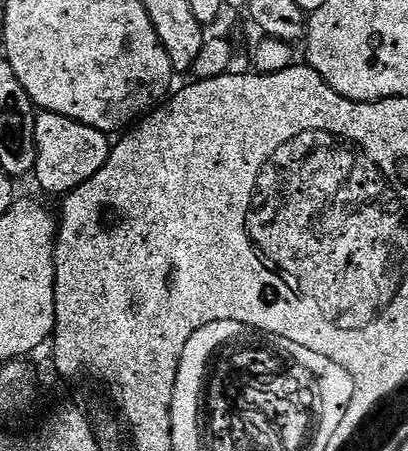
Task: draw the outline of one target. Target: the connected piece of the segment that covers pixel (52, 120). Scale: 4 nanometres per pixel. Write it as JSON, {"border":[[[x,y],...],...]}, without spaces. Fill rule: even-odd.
{"border":[[[36,112],[35,115],[35,146],[37,159],[33,170],[33,178],[47,193],[66,195],[73,189],[79,188],[105,163],[111,154],[112,142],[108,134],[97,131],[77,119],[69,119],[56,113]]]}

